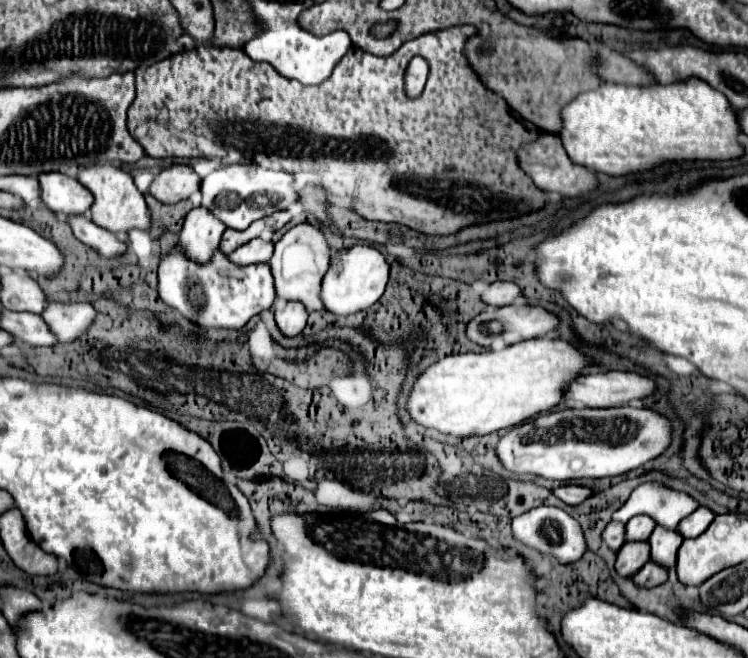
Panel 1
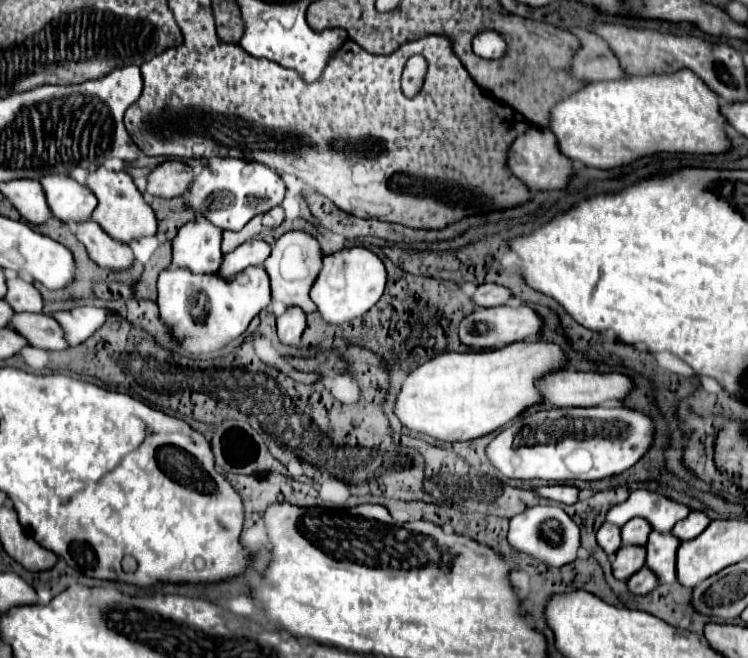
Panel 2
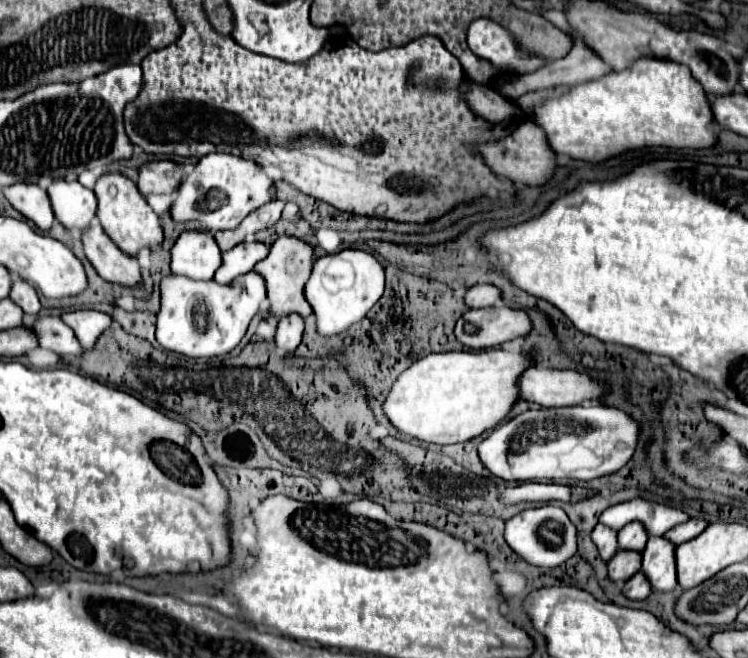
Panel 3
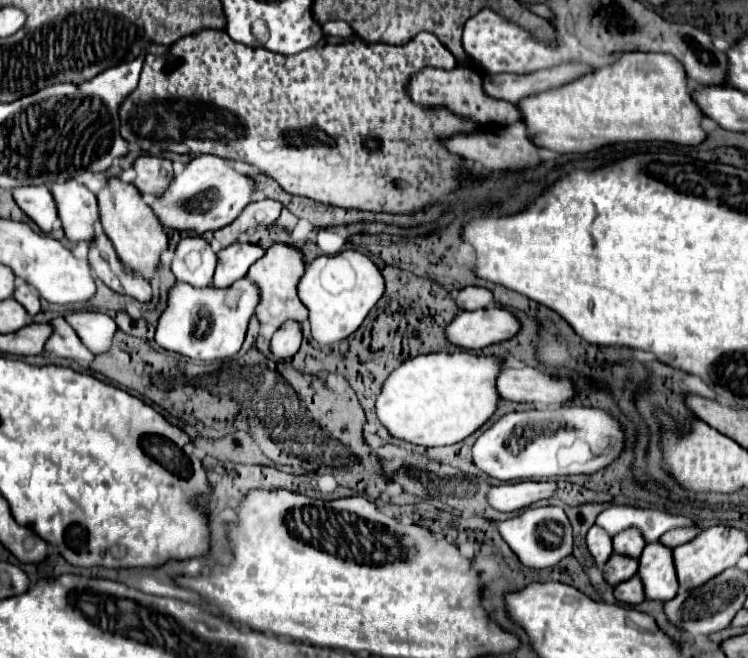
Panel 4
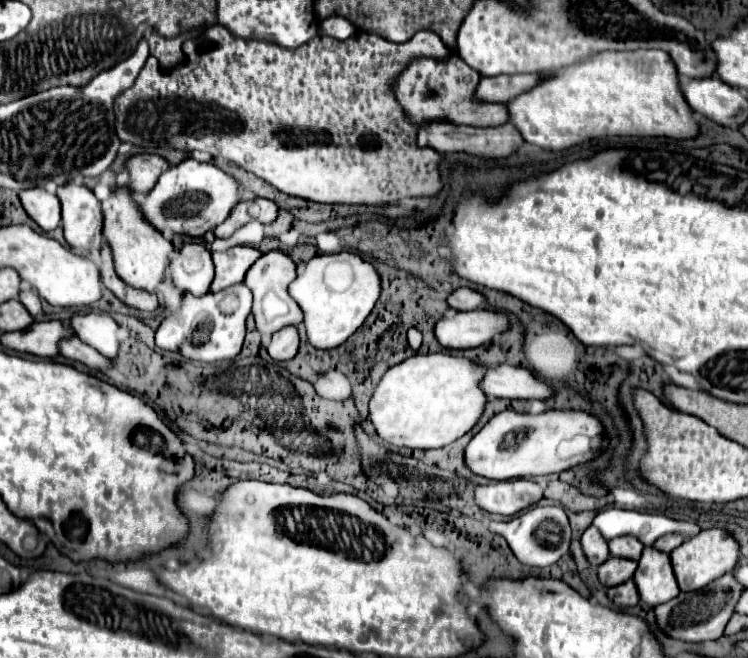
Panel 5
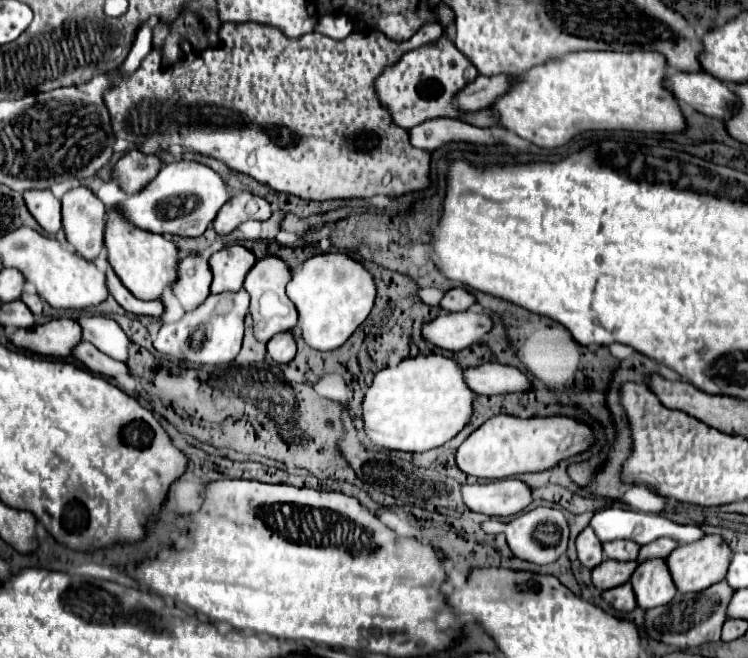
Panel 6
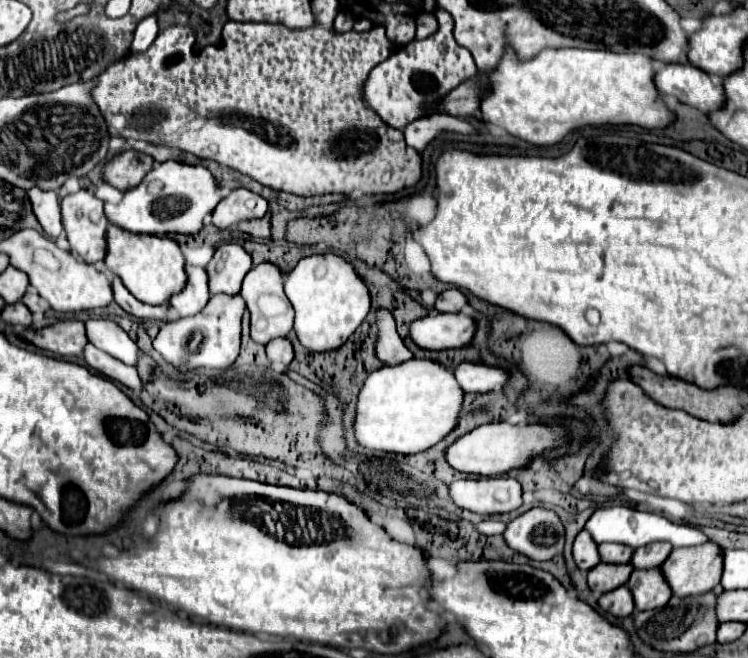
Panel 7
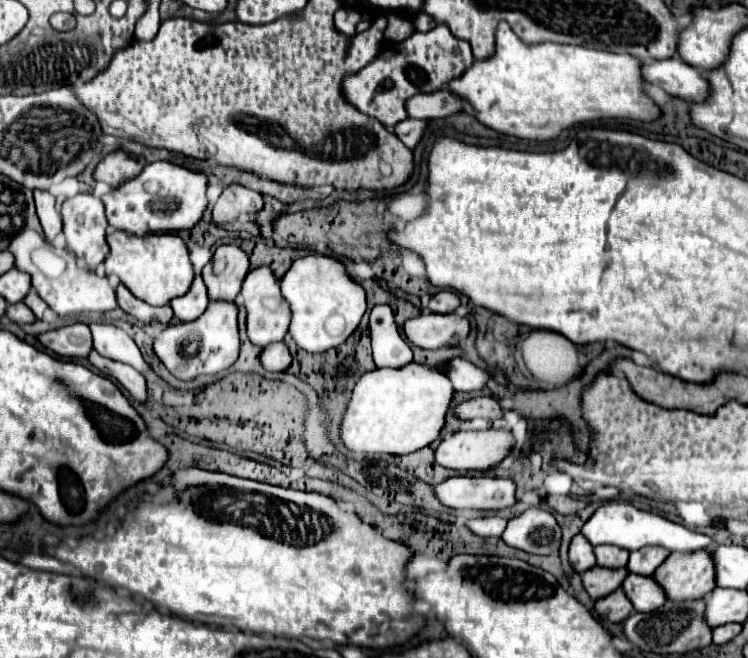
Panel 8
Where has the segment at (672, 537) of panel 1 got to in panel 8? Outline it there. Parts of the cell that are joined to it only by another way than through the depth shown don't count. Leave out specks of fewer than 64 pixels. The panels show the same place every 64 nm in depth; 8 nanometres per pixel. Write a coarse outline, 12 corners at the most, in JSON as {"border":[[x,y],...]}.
{"border":[[628,574],[622,588],[636,612],[666,602],[654,576]]}

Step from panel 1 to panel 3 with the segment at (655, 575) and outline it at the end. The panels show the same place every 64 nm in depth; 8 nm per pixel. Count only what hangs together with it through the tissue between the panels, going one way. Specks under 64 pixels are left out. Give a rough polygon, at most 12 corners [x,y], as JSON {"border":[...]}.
{"border":[[636,572],[624,584],[624,596],[644,600],[652,588],[646,574]]}

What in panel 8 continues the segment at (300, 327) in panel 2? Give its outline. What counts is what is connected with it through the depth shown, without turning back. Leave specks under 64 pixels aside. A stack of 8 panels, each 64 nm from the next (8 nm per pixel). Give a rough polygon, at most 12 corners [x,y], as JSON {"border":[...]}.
{"border":[[272,342],[262,352],[268,372],[284,372],[292,354],[284,342]]}

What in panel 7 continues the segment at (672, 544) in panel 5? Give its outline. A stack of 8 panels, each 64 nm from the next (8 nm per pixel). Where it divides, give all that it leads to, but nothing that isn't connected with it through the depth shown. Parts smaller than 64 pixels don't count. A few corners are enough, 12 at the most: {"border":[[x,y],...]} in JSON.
{"border":[[654,542],[634,552],[634,568],[654,568],[672,552],[670,542]]}

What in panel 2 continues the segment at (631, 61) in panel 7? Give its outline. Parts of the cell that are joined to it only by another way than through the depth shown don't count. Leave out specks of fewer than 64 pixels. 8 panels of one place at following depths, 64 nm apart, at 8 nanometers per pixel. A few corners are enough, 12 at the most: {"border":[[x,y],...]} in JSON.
{"border":[[694,72],[594,82],[550,130],[576,162],[732,148]]}

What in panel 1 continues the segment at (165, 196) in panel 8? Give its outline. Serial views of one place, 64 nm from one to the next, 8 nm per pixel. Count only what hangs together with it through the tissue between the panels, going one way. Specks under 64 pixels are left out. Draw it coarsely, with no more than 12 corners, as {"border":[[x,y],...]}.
{"border":[[232,164],[202,180],[228,228],[298,202],[292,174]]}

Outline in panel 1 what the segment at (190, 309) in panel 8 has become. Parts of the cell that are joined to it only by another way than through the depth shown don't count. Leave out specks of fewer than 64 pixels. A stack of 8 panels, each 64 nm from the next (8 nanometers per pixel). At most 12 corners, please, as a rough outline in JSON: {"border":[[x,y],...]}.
{"border":[[208,208],[186,214],[180,246],[208,262],[226,224]]}

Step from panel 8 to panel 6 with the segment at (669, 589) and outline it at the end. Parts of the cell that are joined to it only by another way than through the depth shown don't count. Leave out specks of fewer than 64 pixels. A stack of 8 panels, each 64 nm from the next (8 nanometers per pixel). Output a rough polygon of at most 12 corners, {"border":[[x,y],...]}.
{"border":[[720,534],[680,544],[668,558],[678,592],[724,580],[732,550]]}

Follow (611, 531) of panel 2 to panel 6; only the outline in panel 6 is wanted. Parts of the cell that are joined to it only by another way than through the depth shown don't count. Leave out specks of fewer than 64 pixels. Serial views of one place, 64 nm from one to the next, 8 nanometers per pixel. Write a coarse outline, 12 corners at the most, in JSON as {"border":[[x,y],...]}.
{"border":[[588,526],[576,540],[578,558],[586,568],[604,560],[602,542]]}

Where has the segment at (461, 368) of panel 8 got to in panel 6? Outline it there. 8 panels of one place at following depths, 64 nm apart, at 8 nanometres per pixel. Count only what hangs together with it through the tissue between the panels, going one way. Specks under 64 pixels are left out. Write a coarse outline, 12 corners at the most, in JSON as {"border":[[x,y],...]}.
{"border":[[514,366],[466,368],[468,386],[484,396],[532,390]]}

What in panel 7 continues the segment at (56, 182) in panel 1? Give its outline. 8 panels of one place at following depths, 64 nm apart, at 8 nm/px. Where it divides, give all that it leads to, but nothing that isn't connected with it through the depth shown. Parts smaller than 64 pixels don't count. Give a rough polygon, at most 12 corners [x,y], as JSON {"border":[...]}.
{"border":[[90,190],[62,198],[72,252],[94,264],[106,254],[102,200]]}

